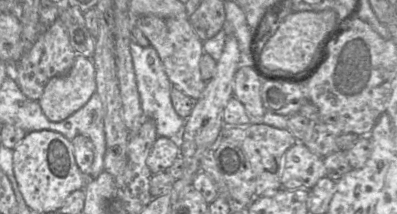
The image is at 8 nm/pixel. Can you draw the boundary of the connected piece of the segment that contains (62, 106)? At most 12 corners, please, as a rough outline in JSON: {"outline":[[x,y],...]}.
{"outline":[[77,54],[38,102],[51,122],[83,107],[95,92],[93,61]]}

